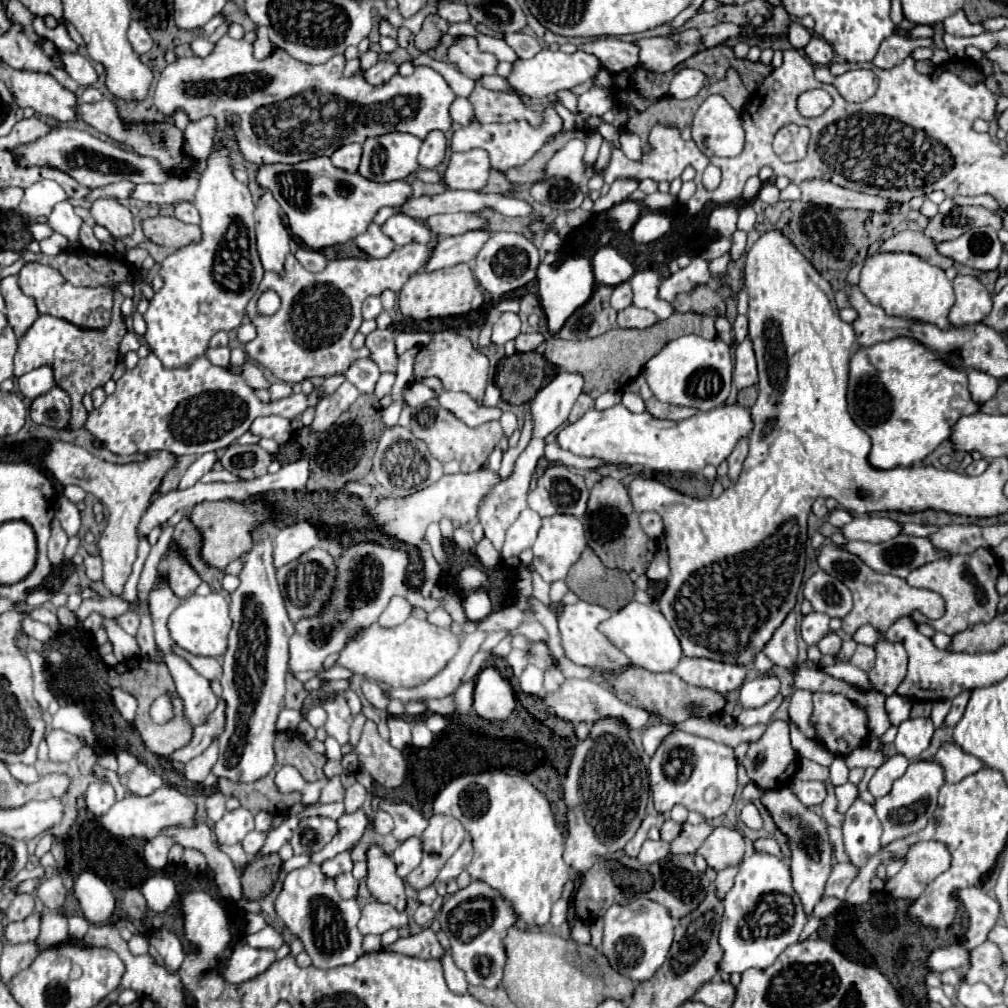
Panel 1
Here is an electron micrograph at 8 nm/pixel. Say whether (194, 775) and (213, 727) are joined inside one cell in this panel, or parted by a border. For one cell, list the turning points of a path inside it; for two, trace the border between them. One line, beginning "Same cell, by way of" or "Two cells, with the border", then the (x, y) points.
Two cells, with the border (185, 763), (200, 756), (209, 747), (209, 744), (218, 737)

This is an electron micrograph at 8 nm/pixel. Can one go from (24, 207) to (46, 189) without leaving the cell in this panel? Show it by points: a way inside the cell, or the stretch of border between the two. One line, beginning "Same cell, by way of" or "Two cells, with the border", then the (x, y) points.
Same cell, by way of (34, 200)

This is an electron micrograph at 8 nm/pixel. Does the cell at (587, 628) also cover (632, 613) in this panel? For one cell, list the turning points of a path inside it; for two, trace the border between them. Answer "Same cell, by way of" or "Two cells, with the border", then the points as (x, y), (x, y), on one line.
Two cells, with the border (612, 611), (611, 617), (602, 621), (598, 625), (598, 629), (617, 648)

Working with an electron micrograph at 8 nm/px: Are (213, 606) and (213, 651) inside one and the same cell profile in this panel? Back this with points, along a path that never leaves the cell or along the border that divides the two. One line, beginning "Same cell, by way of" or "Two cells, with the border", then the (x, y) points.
Same cell, by way of (208, 629)

